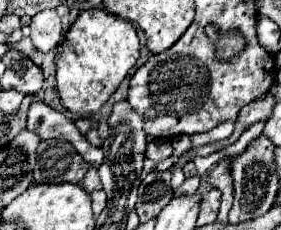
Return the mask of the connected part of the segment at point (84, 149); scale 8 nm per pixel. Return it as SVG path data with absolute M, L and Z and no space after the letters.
M33 102L29 108L29 120L27 128L39 132L39 136L47 138L63 138L73 144L73 148L91 164L93 168L99 168L103 164L103 150L99 146L93 146L87 142L87 138L75 128L75 124L61 112L49 108L45 102Z

